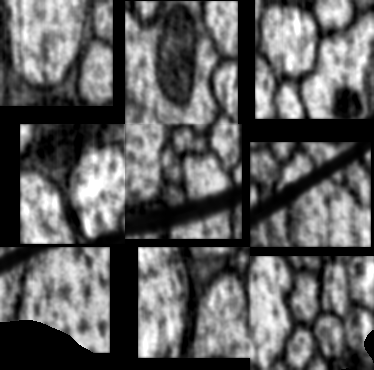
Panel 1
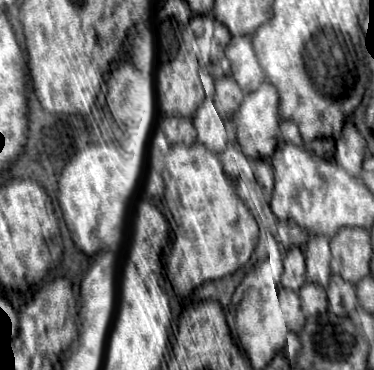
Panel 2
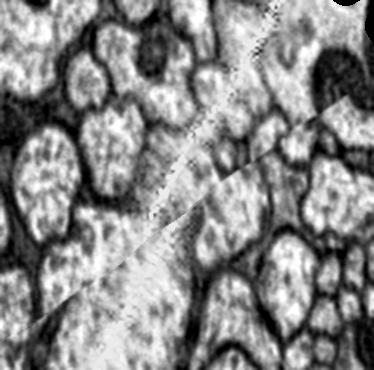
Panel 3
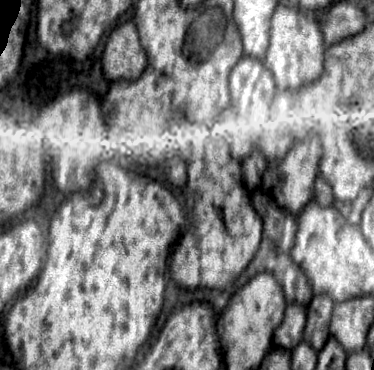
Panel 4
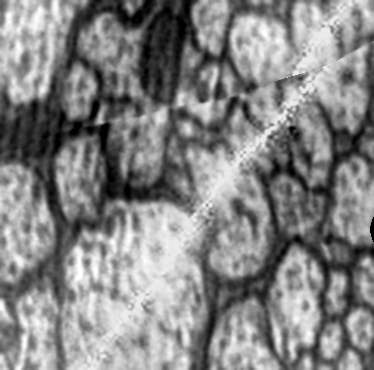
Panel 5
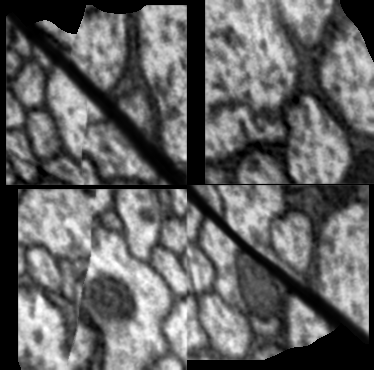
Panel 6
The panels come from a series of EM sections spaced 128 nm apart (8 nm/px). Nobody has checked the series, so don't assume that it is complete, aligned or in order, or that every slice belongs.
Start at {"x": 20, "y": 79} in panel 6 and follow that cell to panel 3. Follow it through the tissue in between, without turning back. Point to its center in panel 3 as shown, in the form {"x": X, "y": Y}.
{"x": 324, "y": 318}

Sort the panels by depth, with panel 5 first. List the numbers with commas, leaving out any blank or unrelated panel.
5, 1, 6, 4, 2, 3

